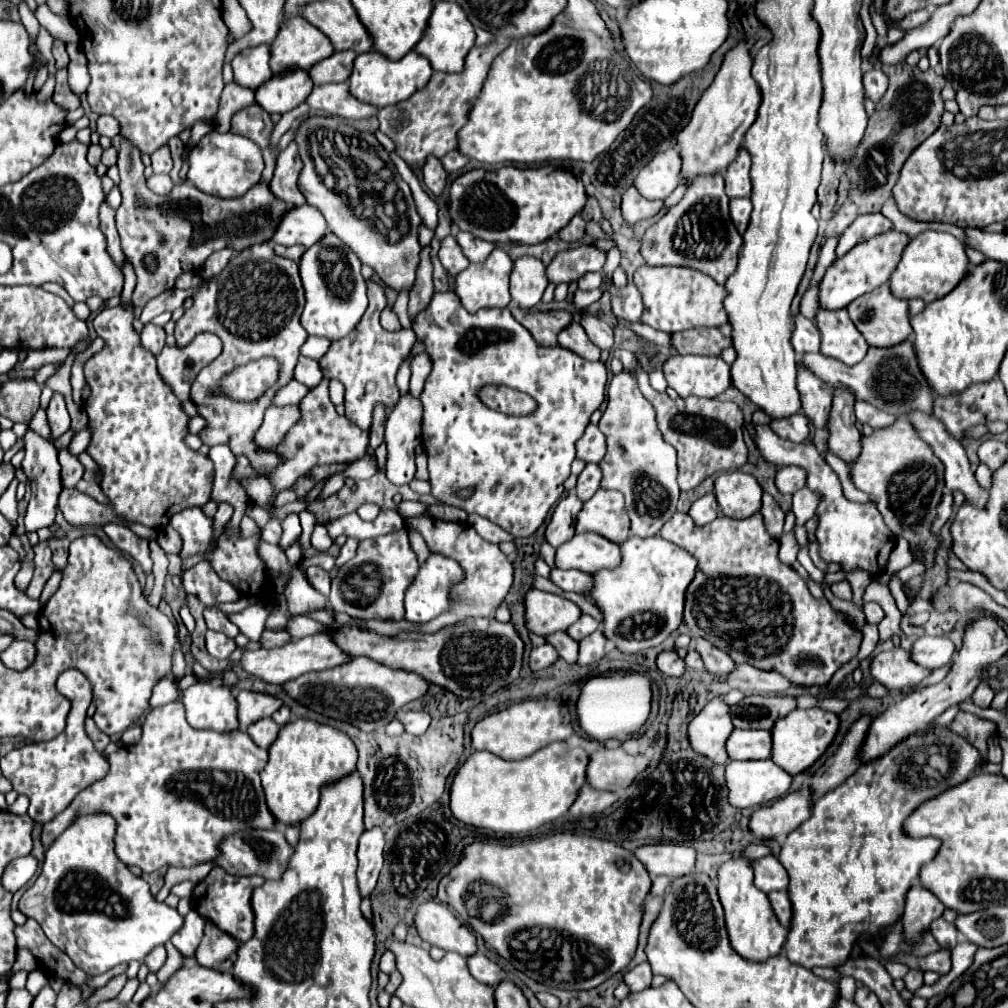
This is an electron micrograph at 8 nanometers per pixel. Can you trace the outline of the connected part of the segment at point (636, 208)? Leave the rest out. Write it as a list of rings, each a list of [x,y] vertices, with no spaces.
[[[630,187],[624,195],[622,195],[622,215],[628,223],[638,223],[642,219],[650,219],[654,217],[660,209],[664,207],[664,201],[658,199],[658,201],[650,201],[650,199],[644,199],[636,187]]]

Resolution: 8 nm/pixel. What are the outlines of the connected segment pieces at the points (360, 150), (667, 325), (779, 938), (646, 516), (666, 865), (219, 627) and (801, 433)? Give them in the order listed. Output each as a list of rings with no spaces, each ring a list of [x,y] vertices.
[[[320,117],[296,123],[296,143],[300,147],[300,157],[304,161],[298,187],[306,197],[306,203],[320,209],[320,213],[328,223],[328,229],[346,247],[352,247],[362,265],[372,267],[388,289],[396,293],[412,291],[422,251],[418,243],[418,229],[422,225],[422,219],[416,213],[410,187],[400,177],[388,151],[378,143],[378,139],[372,133],[362,133],[356,131],[354,127],[338,123],[336,119],[320,119]]]
[[[640,267],[634,273],[634,285],[644,297],[642,323],[664,331],[676,333],[692,327],[718,327],[728,321],[722,307],[724,287],[718,285],[712,277],[692,271],[692,267]]]
[[[734,855],[718,869],[718,897],[726,915],[726,929],[732,947],[752,961],[766,961],[782,951],[786,941],[786,929],[780,927],[772,907],[768,907],[768,895],[752,883],[752,859]]]
[[[622,371],[620,375],[612,377],[612,383],[608,387],[608,403],[606,403],[606,411],[598,423],[600,431],[606,435],[606,443],[608,443],[608,453],[604,455],[604,459],[600,461],[600,469],[604,473],[602,477],[602,489],[614,489],[620,491],[626,497],[626,511],[628,517],[632,521],[632,535],[636,537],[652,537],[658,535],[660,527],[672,519],[672,515],[676,513],[676,503],[678,503],[678,483],[676,483],[676,451],[672,445],[668,445],[662,435],[660,429],[656,427],[656,419],[654,419],[654,409],[652,405],[642,397],[634,377],[626,371]]]
[[[674,843],[638,847],[636,857],[642,861],[642,865],[648,869],[652,877],[656,875],[684,877],[690,875],[696,865],[696,849],[688,845],[674,845]]]
[[[206,609],[206,611],[204,611],[204,621],[206,621],[206,627],[208,627],[210,631],[220,631],[220,633],[224,633],[224,635],[228,635],[228,637],[236,637],[236,635],[240,633],[238,627],[232,625],[232,623],[226,619],[226,615],[220,613],[220,611]]]
[[[796,413],[788,419],[778,419],[774,423],[770,423],[770,427],[776,431],[778,437],[782,439],[790,439],[794,443],[804,443],[810,435],[810,427],[808,427],[808,419],[802,413]]]

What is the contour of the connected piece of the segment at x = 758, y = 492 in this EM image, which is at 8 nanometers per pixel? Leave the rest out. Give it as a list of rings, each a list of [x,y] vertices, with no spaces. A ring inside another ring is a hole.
[[[726,471],[716,479],[714,495],[720,511],[732,519],[748,519],[762,507],[762,487],[756,477],[742,471]]]

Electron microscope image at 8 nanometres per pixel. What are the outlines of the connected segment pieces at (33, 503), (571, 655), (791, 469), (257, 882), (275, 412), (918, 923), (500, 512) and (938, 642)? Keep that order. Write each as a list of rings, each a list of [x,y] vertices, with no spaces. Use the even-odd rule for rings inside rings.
[[[28,431],[24,437],[24,449],[26,457],[22,461],[22,471],[26,473],[32,489],[32,497],[28,503],[26,511],[26,529],[38,531],[40,527],[50,527],[54,525],[56,511],[58,511],[58,497],[62,491],[62,481],[60,481],[60,463],[58,463],[58,451],[52,447],[48,439],[42,439],[40,435]]]
[[[552,633],[546,637],[548,643],[552,643],[558,651],[558,655],[568,661],[568,663],[576,663],[578,659],[578,641],[574,641],[568,633]]]
[[[788,465],[780,467],[776,475],[776,487],[780,493],[796,493],[806,485],[806,469],[798,465]]]
[[[214,867],[204,881],[200,881],[194,889],[192,895],[192,905],[196,911],[214,921],[222,931],[234,935],[238,941],[248,941],[252,937],[252,927],[254,927],[254,911],[252,911],[252,891],[260,887],[266,879],[262,877],[238,877],[226,873],[222,867]]]
[[[272,405],[264,413],[264,423],[256,431],[256,443],[262,447],[278,447],[284,441],[284,435],[300,421],[300,407],[286,405],[280,409],[272,409]]]
[[[912,885],[906,895],[906,907],[904,907],[904,931],[908,941],[918,941],[920,933],[930,927],[934,919],[938,919],[944,911],[944,905],[936,899],[936,895],[930,895],[928,889],[920,885]]]
[[[446,291],[446,293],[434,293],[430,305],[416,317],[416,323],[412,325],[414,331],[416,331],[416,337],[420,337],[426,345],[426,353],[430,353],[432,357],[432,373],[428,375],[426,379],[426,385],[424,385],[424,391],[420,395],[420,401],[424,405],[424,421],[422,421],[422,443],[424,443],[424,449],[426,449],[426,455],[428,455],[428,471],[430,471],[430,487],[432,487],[432,497],[440,503],[446,503],[446,505],[454,505],[454,507],[460,507],[468,513],[478,513],[486,519],[490,519],[492,523],[500,525],[504,531],[512,533],[514,537],[530,537],[542,523],[544,519],[548,517],[548,511],[552,509],[552,505],[560,499],[560,495],[564,493],[564,481],[568,479],[570,475],[570,465],[576,457],[576,451],[574,451],[574,443],[576,439],[580,439],[580,435],[584,433],[586,425],[590,423],[590,415],[602,405],[604,401],[604,393],[606,393],[606,367],[604,363],[596,361],[584,361],[582,357],[578,357],[576,353],[564,349],[564,347],[542,347],[538,345],[530,331],[524,329],[510,313],[508,307],[504,309],[484,309],[484,311],[476,311],[476,313],[468,313],[464,309],[464,305],[460,303],[458,295],[454,291]],[[488,383],[496,383],[496,385],[506,385],[506,387],[512,387],[512,389],[518,389],[522,393],[530,393],[530,397],[536,401],[536,409],[530,413],[530,415],[504,415],[500,411],[492,411],[488,409],[478,397],[478,389],[488,385]],[[458,487],[474,487],[474,495],[466,501],[454,497],[454,491]]]
[[[920,637],[912,645],[912,659],[928,669],[940,669],[950,663],[956,647],[948,637]]]

